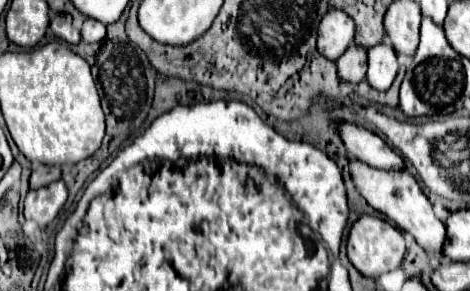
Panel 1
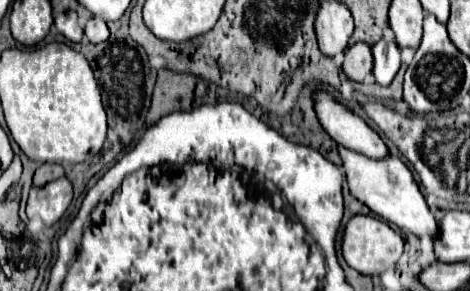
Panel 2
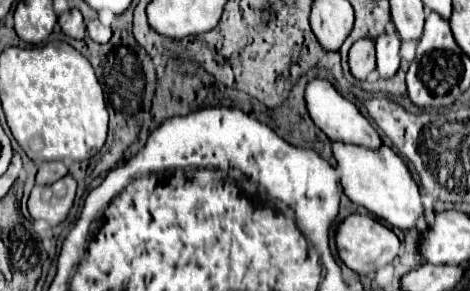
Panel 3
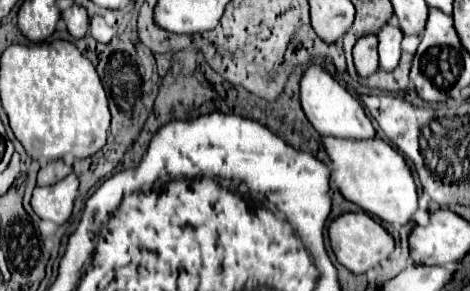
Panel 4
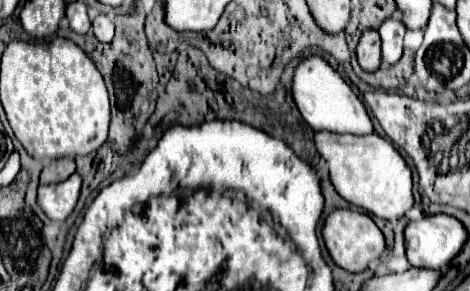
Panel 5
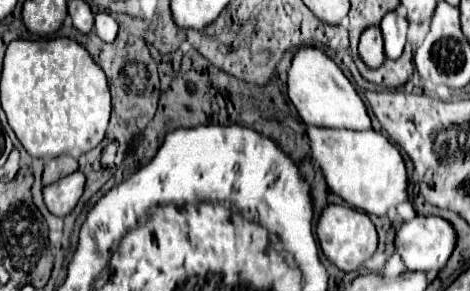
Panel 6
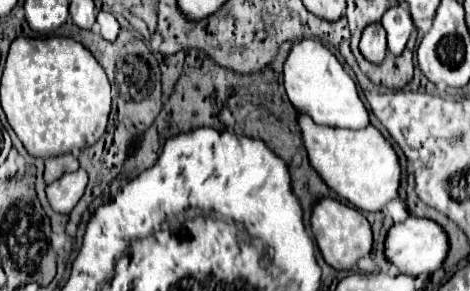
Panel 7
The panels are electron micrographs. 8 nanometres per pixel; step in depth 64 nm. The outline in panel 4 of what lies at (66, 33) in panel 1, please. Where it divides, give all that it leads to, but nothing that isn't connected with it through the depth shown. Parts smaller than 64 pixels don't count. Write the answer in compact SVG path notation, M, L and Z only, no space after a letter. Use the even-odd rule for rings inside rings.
M74 4L72 8L64 10L62 20L66 22L66 28L74 38L84 38L86 28L88 28L88 16L86 16L86 10L82 6Z

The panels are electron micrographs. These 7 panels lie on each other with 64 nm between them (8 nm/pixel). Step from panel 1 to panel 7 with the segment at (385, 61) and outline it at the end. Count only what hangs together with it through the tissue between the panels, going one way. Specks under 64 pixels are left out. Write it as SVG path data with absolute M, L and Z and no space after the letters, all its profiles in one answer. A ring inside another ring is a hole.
M406 6L390 8L382 16L382 26L388 34L388 50L394 56L400 56L408 42L410 32L412 32L412 18L410 18L410 12L406 10Z

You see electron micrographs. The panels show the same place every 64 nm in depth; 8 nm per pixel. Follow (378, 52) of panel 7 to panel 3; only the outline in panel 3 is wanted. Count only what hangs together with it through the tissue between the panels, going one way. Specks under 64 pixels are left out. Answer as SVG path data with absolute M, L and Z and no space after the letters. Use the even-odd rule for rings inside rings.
M358 40L348 52L348 66L356 80L366 80L366 76L376 68L374 58L374 40Z

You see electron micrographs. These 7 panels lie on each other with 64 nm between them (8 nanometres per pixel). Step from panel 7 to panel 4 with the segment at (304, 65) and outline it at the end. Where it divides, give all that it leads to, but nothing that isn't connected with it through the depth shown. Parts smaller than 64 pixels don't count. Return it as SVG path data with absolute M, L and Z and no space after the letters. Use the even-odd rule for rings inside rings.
M310 66L304 72L304 76L300 80L300 102L302 102L302 108L304 108L310 124L322 136L350 138L350 140L370 140L376 136L374 126L372 126L370 118L364 114L362 104L320 66Z

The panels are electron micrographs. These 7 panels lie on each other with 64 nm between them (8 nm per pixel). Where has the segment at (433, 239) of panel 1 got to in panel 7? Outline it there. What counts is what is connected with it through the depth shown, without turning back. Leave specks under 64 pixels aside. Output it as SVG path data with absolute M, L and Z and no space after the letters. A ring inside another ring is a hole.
M298 114L298 124L304 134L310 164L340 198L366 212L382 212L390 200L398 198L402 168L392 144L374 126L362 130L318 126L304 114Z

